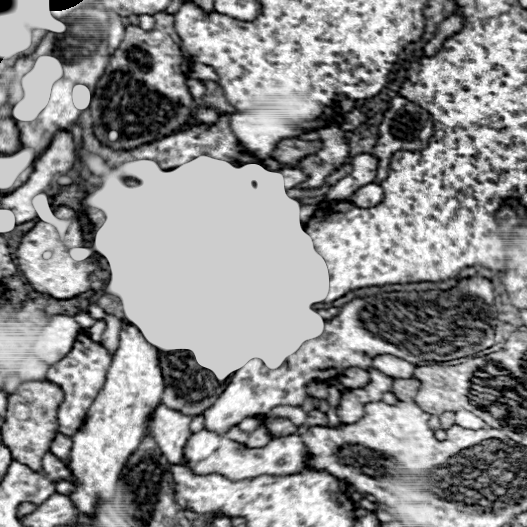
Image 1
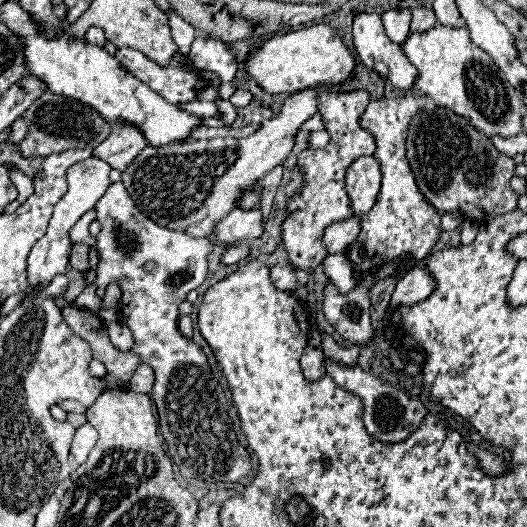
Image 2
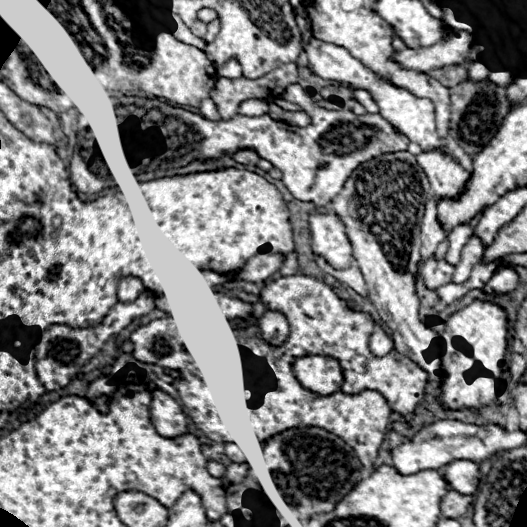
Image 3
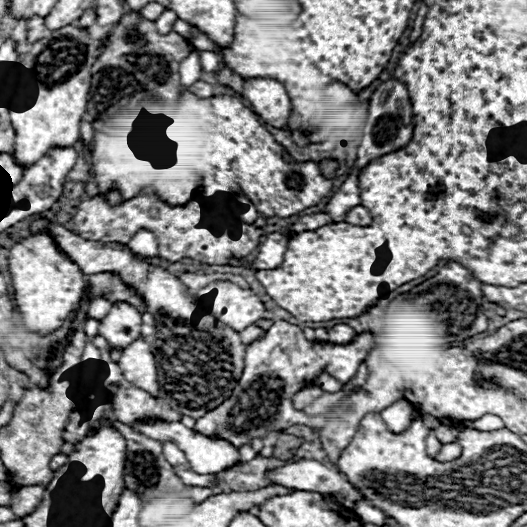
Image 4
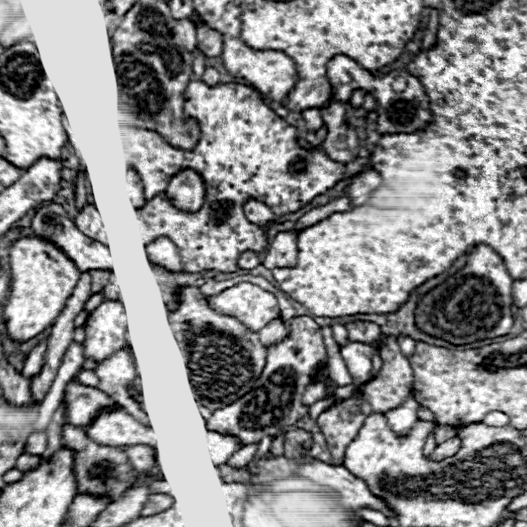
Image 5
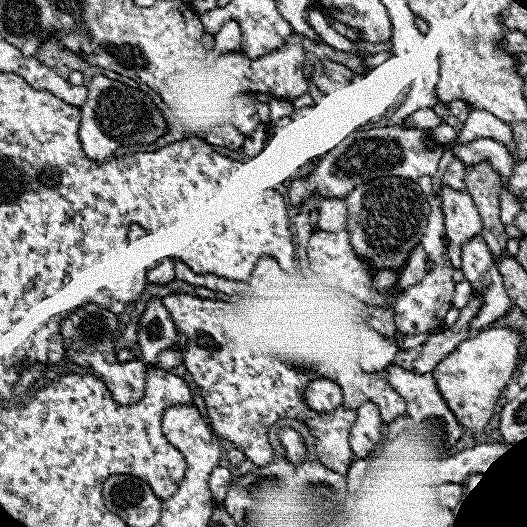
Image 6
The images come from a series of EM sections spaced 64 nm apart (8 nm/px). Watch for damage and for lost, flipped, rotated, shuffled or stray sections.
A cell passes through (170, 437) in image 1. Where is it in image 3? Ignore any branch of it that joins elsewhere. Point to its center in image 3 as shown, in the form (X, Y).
(447, 177)

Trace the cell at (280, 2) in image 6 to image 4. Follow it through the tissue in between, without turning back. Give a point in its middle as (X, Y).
(304, 475)

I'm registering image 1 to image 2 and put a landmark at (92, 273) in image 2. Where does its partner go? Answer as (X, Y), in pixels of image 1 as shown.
(296, 410)

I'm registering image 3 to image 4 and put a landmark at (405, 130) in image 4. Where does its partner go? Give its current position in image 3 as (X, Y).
(51, 339)

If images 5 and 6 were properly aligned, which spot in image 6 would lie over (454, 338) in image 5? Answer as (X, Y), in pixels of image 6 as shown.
(147, 96)

